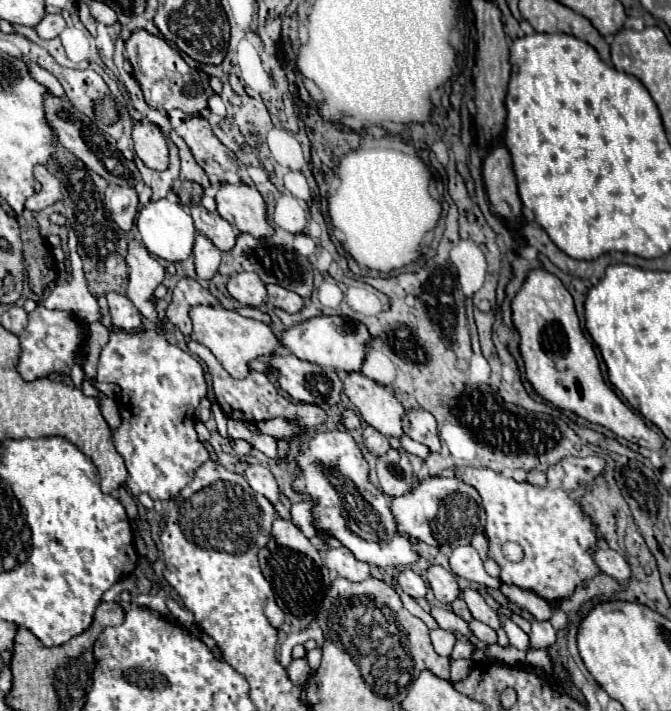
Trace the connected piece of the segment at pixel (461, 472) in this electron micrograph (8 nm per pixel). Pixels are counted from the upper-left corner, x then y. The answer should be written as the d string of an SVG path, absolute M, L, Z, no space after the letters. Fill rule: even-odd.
M588 456L588 458L564 458L564 462L552 466L552 470L548 470L548 482L544 488L536 488L528 482L516 482L514 478L506 478L504 474L492 472L488 468L454 468L454 476L460 478L464 484L470 484L478 490L480 498L482 498L482 508L486 510L486 540L490 544L488 556L492 560L496 560L496 564L500 566L500 580L504 584L514 584L518 588L526 588L536 592L538 596L542 596L548 602L560 600L568 594L572 594L572 590L582 582L588 580L592 576L596 576L600 570L592 560L592 552L596 550L596 528L594 524L584 518L580 506L576 502L572 502L568 498L568 490L576 488L580 482L584 480L592 480L594 476L598 476L604 468L604 460L598 456ZM504 542L518 542L524 548L524 560L520 564L512 564L508 562L502 552L500 546Z

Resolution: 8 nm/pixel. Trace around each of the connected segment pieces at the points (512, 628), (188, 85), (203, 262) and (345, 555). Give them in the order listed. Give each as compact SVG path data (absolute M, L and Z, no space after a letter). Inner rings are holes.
M506 620L506 622L504 622L504 630L506 630L508 640L510 640L512 646L516 646L518 650L524 650L524 652L528 650L528 634L522 632L512 620Z
M134 30L126 40L126 54L132 64L134 78L138 80L144 98L152 108L164 108L164 110L180 108L188 114L198 114L200 110L206 108L206 98L212 94L208 76L206 76L206 94L204 94L204 74L192 70L182 60L178 50L170 48L164 38L152 36L146 30Z
M196 234L192 254L194 254L194 268L196 268L198 280L200 282L202 280L212 280L214 274L218 274L222 252L216 250L212 246L212 242L208 242L208 238L200 238L200 234Z
M340 546L340 548L326 548L324 550L324 564L334 574L340 574L352 582L362 582L370 576L370 566L366 562L360 562L354 558L354 554Z

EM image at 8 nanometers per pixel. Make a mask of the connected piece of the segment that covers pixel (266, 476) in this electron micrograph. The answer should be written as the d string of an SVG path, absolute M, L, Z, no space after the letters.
M250 464L244 472L244 478L248 480L250 488L256 492L256 494L262 494L266 496L270 502L276 502L278 500L278 484L274 480L274 476L270 474L270 470L262 464Z

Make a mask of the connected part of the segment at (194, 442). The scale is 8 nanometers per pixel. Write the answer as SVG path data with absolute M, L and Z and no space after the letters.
M156 328L144 332L112 330L108 344L100 354L96 380L120 386L122 424L118 430L114 430L112 442L116 452L124 458L128 470L128 490L134 496L146 492L152 500L166 502L168 498L174 498L186 484L194 480L194 472L208 460L208 452L194 432L194 410L200 398L206 396L206 380L200 362L186 350L170 344Z

